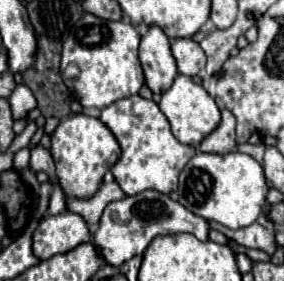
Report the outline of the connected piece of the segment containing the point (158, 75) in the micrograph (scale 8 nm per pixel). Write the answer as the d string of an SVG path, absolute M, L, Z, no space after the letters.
M151 25L141 37L139 61L143 65L145 85L153 93L163 93L173 85L173 79L177 77L177 65L169 49L169 39L161 27Z

